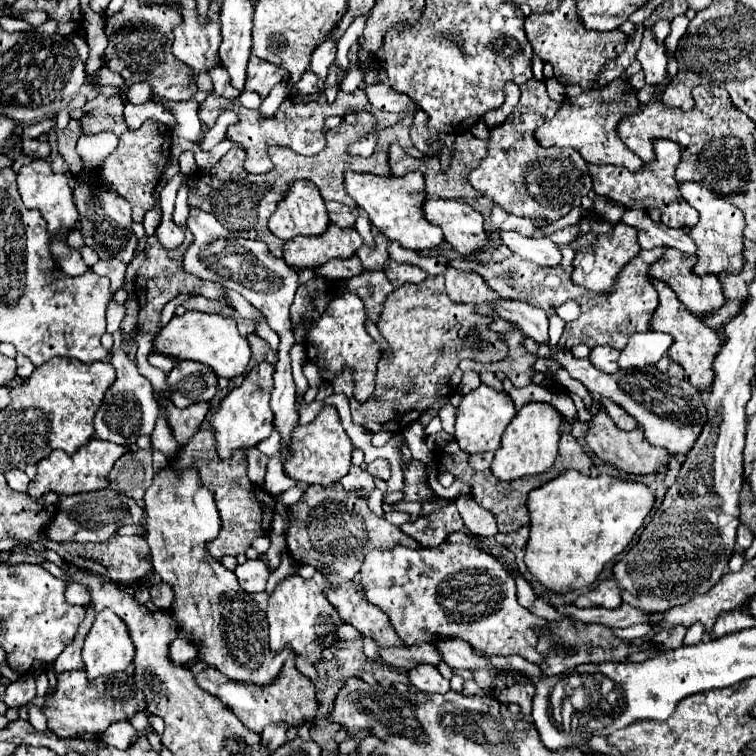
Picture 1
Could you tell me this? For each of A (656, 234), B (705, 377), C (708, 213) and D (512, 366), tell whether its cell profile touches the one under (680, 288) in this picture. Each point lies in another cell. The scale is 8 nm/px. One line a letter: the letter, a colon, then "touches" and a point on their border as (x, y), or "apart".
A: touches (679, 250)
B: touches (676, 295)
C: touches (697, 273)
D: apart

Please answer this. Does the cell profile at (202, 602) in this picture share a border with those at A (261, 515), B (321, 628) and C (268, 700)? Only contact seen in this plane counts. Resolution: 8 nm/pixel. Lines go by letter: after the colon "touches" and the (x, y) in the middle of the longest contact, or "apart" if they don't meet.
A: touches (214, 503)
B: touches (267, 631)
C: touches (248, 681)

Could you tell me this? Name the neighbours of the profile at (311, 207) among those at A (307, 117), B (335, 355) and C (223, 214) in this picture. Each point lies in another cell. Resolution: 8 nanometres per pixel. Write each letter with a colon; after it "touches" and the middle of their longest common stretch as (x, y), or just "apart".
A: apart
B: apart
C: touches (284, 196)

